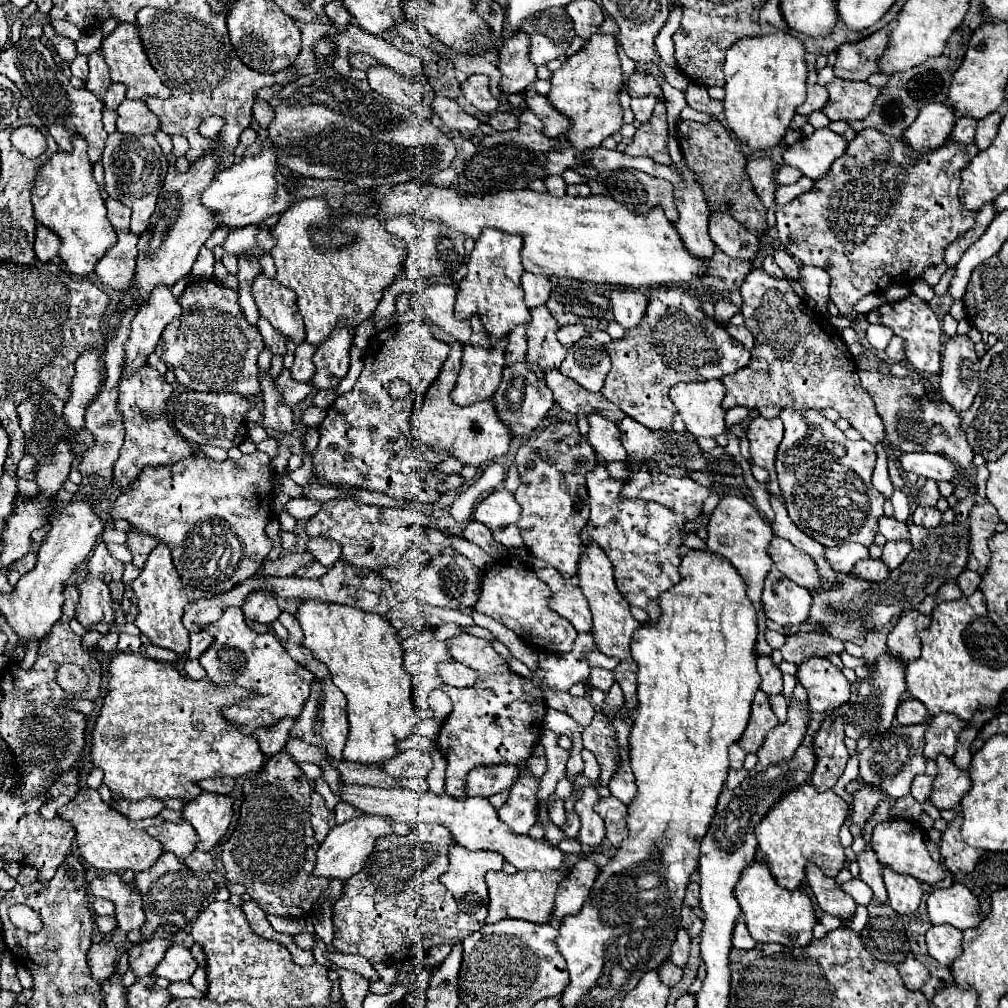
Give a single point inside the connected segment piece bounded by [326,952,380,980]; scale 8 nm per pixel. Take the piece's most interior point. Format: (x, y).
(355, 963)

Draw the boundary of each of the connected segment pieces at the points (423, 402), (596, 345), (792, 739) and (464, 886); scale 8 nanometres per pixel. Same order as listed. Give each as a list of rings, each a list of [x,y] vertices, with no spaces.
[[[430,326],[430,328],[434,330],[434,334],[438,334],[438,338],[450,344],[450,358],[446,360],[440,376],[432,382],[426,394],[414,400],[412,426],[416,426],[416,430],[412,430],[412,438],[418,444],[428,446],[430,450],[450,452],[450,456],[460,460],[464,466],[480,468],[508,452],[508,446],[512,440],[510,432],[506,430],[506,426],[502,426],[492,402],[476,402],[474,406],[466,406],[466,408],[454,406],[450,402],[450,390],[454,388],[458,378],[458,372],[452,366],[458,366],[458,360],[462,358],[462,344],[454,342],[454,338],[450,338],[450,334],[446,334],[444,330],[436,330],[436,326]]]
[[[584,336],[568,348],[568,356],[562,360],[560,370],[582,388],[600,392],[604,378],[610,372],[610,356],[600,342]]]
[[[790,704],[788,720],[768,732],[764,744],[758,750],[758,764],[750,774],[754,776],[768,764],[790,760],[794,756],[796,746],[800,746],[800,742],[804,740],[808,724],[810,724],[810,708],[802,704]]]
[[[452,846],[450,848],[450,868],[446,874],[442,874],[440,882],[452,892],[458,908],[462,912],[466,912],[468,916],[472,916],[474,920],[478,920],[480,924],[484,924],[486,916],[488,916],[488,888],[484,882],[484,874],[488,870],[502,870],[504,866],[504,858],[500,854],[494,852],[468,852],[462,846]]]

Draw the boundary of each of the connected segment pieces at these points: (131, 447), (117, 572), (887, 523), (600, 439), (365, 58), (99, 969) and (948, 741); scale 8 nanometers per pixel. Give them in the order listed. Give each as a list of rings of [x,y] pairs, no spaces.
[[[150,366],[138,370],[138,374],[126,374],[120,380],[120,398],[118,412],[122,414],[124,426],[124,444],[120,450],[120,458],[114,464],[114,484],[124,492],[128,486],[140,476],[144,466],[162,466],[174,464],[182,458],[188,458],[194,450],[192,444],[170,424],[166,404],[172,396],[172,386],[164,382],[164,378]]]
[[[98,542],[88,560],[88,572],[90,574],[110,574],[114,578],[114,582],[120,582],[124,566],[122,566],[122,562],[118,562],[116,558],[110,556],[104,542]]]
[[[882,516],[882,518],[880,518],[880,532],[884,534],[884,538],[886,538],[888,542],[892,542],[892,540],[910,540],[908,524],[898,522],[896,518]]]
[[[598,414],[588,416],[588,422],[590,422],[588,442],[596,450],[596,454],[606,462],[626,462],[628,452],[620,442],[620,434],[614,422],[600,418]]]
[[[356,52],[356,54],[348,54],[348,62],[352,68],[356,70],[368,70],[372,66],[380,66],[380,62],[376,58],[372,58],[370,54],[362,54],[362,52]]]
[[[112,940],[96,942],[88,950],[90,974],[98,984],[104,984],[116,970],[116,946]]]
[[[938,714],[932,716],[928,722],[926,730],[926,746],[924,746],[924,756],[928,760],[936,760],[938,754],[944,754],[948,758],[954,756],[956,750],[956,740],[966,722],[954,718],[952,714]]]

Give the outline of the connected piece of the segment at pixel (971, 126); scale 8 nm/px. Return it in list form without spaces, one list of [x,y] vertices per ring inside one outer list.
[[[958,118],[948,140],[954,140],[958,144],[972,144],[974,142],[974,132],[976,132],[976,120]]]

